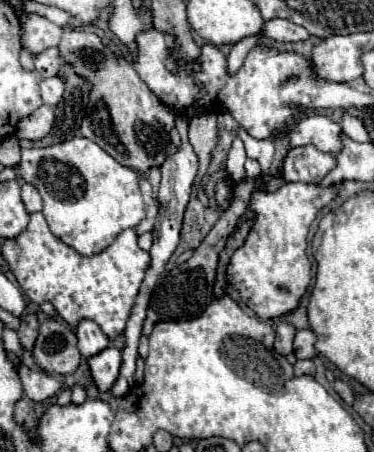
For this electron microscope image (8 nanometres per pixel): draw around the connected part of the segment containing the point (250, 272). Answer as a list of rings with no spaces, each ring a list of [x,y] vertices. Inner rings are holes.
[[[285,182],[277,192],[253,194],[251,210],[255,210],[257,220],[245,238],[245,244],[233,252],[225,274],[229,284],[233,284],[241,300],[257,314],[257,318],[279,318],[299,306],[299,300],[311,284],[311,262],[307,258],[309,226],[319,210],[333,202],[337,194],[339,184],[319,186],[301,182]]]

